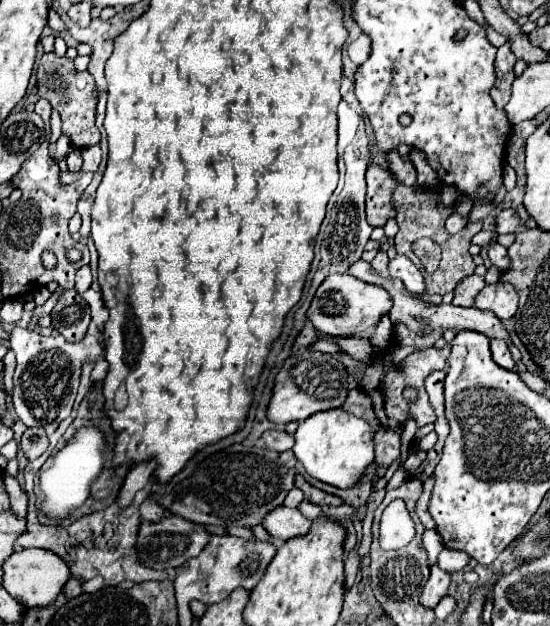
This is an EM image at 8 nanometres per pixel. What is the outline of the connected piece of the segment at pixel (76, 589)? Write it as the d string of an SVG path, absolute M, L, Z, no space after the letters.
M70 578L64 586L64 594L68 598L74 598L74 596L80 596L82 594L82 578Z

